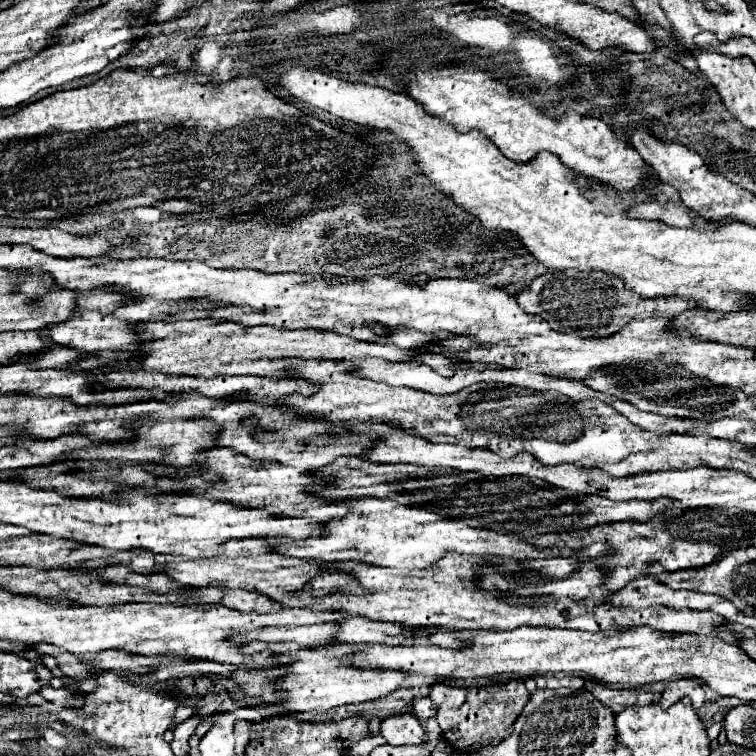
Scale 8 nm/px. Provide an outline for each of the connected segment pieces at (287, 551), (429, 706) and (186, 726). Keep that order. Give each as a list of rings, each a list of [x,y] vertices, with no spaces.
[[[360,497],[360,499],[338,499],[332,501],[334,505],[346,505],[350,507],[350,513],[342,519],[332,519],[324,525],[328,525],[328,533],[324,537],[308,537],[300,541],[292,539],[266,539],[272,543],[272,551],[280,553],[284,557],[300,557],[300,559],[322,559],[322,561],[364,561],[372,565],[382,565],[382,567],[398,567],[398,569],[424,569],[432,563],[436,563],[446,551],[456,551],[456,553],[466,553],[466,555],[492,555],[492,557],[514,557],[514,559],[536,559],[536,557],[556,557],[556,555],[572,555],[574,551],[568,549],[568,553],[558,551],[558,549],[536,549],[518,537],[504,535],[498,531],[488,531],[488,529],[476,529],[468,527],[462,519],[446,519],[440,515],[434,515],[432,511],[418,509],[418,507],[408,507],[400,505],[394,499],[378,499],[378,497]]]
[[[428,697],[416,699],[416,701],[412,703],[412,709],[414,709],[414,715],[416,715],[418,719],[424,719],[424,721],[436,715],[436,705],[434,705]]]
[[[196,715],[185,720],[174,730],[174,740],[176,740],[179,744],[188,745],[189,747],[188,741],[190,736],[194,733],[199,723],[200,720]]]

